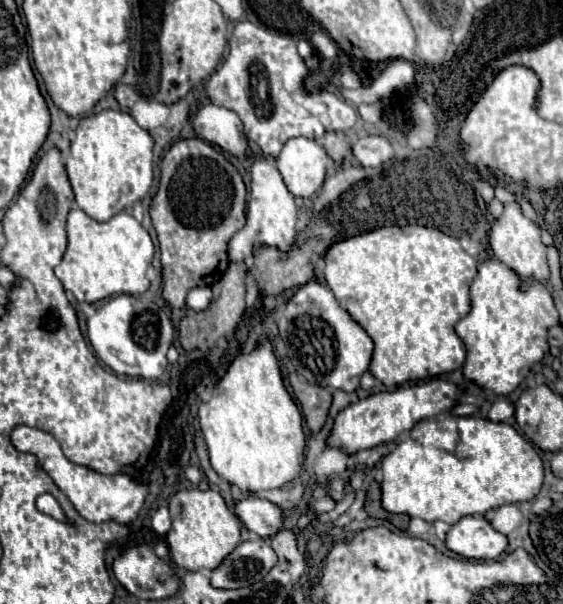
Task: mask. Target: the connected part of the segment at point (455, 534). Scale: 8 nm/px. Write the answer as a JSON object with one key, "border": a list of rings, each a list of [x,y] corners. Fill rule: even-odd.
{"border":[[[466,516],[446,534],[446,548],[470,560],[496,560],[508,546],[508,538],[498,534],[484,516]]]}

